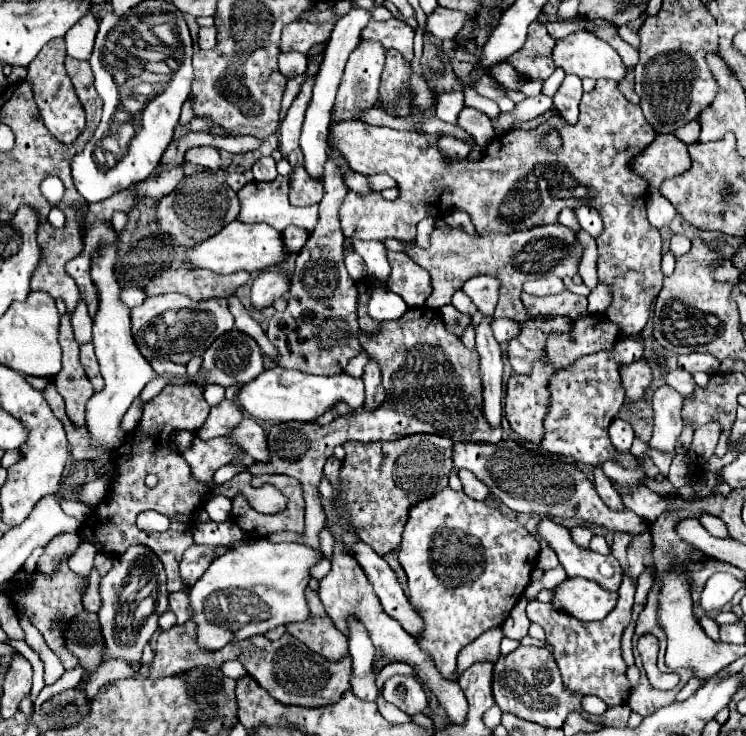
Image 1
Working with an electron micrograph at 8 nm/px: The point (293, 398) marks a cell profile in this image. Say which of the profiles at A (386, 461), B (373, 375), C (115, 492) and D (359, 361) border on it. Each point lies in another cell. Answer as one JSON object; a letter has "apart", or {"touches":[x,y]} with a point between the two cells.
{"A":"apart","B":{"touches":[364,392]},"C":{"touches":[240,408]},"D":{"touches":[351,375]}}

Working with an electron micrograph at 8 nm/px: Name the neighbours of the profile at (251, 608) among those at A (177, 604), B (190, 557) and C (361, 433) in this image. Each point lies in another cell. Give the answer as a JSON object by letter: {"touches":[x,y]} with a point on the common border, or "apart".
{"A":{"touches":[188,604]},"B":{"touches":[202,574]},"C":{"touches":[293,542]}}

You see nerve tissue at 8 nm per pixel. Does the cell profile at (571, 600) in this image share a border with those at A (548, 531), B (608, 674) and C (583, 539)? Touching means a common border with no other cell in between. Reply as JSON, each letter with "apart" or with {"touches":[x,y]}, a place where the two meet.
{"A":{"touches":[594,581]},"B":{"touches":[567,612]},"C":"apart"}

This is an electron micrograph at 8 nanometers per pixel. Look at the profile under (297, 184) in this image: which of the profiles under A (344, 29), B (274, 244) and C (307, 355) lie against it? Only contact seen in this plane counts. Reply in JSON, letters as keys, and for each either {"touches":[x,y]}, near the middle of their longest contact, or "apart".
{"A":{"touches":[309,177]},"B":"apart","C":{"touches":[323,193]}}

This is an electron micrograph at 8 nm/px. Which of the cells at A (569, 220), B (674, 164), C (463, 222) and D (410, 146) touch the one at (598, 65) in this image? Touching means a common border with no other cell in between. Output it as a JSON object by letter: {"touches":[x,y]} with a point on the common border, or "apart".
{"A":"apart","B":"apart","C":"apart","D":{"touches":[608,79]}}

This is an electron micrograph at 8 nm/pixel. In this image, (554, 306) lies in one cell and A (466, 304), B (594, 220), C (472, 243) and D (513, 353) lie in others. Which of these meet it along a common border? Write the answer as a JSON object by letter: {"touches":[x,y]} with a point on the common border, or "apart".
{"A":"apart","B":"apart","C":{"touches":[528,308]},"D":{"touches":[564,315]}}

